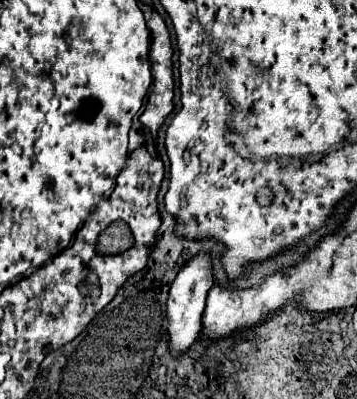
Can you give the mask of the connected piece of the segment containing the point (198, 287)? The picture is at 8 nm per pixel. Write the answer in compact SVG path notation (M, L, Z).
M201 253L187 261L187 265L177 273L175 283L171 285L169 299L167 299L167 321L169 321L169 351L171 355L183 355L197 339L201 331L201 315L205 311L207 293L213 287L211 279L211 257Z

